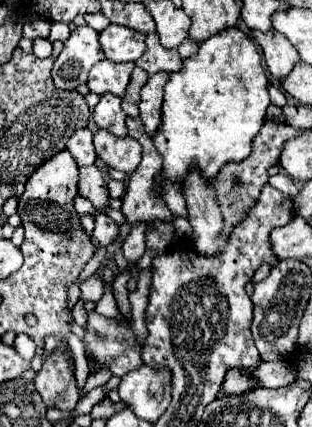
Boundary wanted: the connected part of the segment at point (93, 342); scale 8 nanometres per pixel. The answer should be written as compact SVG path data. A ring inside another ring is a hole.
M89 312L85 348L93 354L95 372L109 368L115 376L125 376L143 364L141 348L135 344L131 328L125 328L119 322L107 322L105 316L95 312ZM95 332L101 332L103 336L97 338Z

